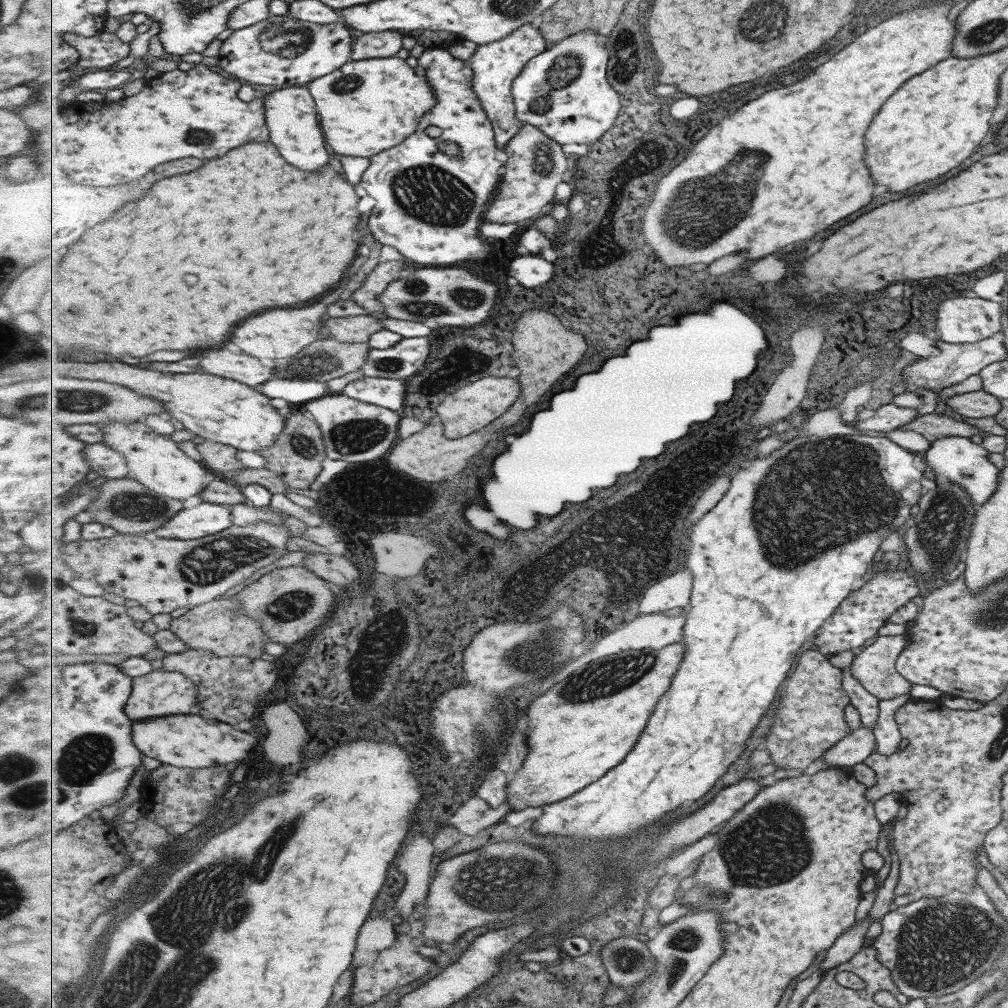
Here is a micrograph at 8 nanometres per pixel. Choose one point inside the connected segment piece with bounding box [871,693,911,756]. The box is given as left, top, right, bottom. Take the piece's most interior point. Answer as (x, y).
(886, 735)

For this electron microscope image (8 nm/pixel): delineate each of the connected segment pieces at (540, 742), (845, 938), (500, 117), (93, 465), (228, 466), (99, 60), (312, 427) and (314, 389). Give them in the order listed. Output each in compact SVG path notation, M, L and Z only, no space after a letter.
M681 642L661 650L627 650L622 654L605 656L581 666L577 672L543 694L543 698L531 702L526 714L529 718L529 732L526 732L529 738L527 762L508 782L506 808L523 810L529 806L543 807L564 801L621 765L638 743L657 703L673 686L675 673L685 658L685 652L687 647Z
M866 916L859 925L848 928L841 936L838 936L837 940L827 949L827 954L821 961L819 969L821 968L825 972L827 969L849 960L862 948L863 934L865 934L868 926Z
M529 23L520 26L515 32L501 40L478 45L474 54L469 58L469 65L474 72L472 86L480 98L480 102L493 122L496 134L496 144L501 153L507 145L520 132L524 125L517 118L516 102L512 93L512 86L516 78L520 76L528 62L540 55L548 48L548 40L539 25Z
M87 444L84 455L91 472L108 479L118 479L128 472L126 458L106 444Z
M198 440L196 446L201 454L202 462L211 470L218 474L229 474L230 472L246 467L237 459L237 448L209 440Z
M103 32L94 37L78 36L77 34L66 35L69 43L80 50L78 65L80 71L109 69L112 64L125 58L129 54L130 43L119 40L116 35Z
M294 410L286 418L286 430L281 438L277 438L274 445L257 453L266 459L263 468L276 472L287 486L301 492L309 489L315 478L321 474L321 464L327 456L321 426L308 413L299 410Z
M293 378L271 379L255 388L269 398L283 398L293 407L334 394L327 389L325 382Z

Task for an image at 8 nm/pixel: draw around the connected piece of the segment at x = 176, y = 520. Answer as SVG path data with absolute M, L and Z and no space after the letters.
M201 502L195 507L184 508L169 522L145 535L193 540L223 532L233 525L231 506Z

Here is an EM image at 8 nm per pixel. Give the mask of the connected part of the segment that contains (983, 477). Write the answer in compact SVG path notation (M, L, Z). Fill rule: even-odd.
M943 436L930 442L924 451L924 460L927 464L928 476L941 474L945 480L957 486L962 486L967 496L976 506L982 505L994 493L999 470L989 463L985 451L979 443L971 442L967 437Z

